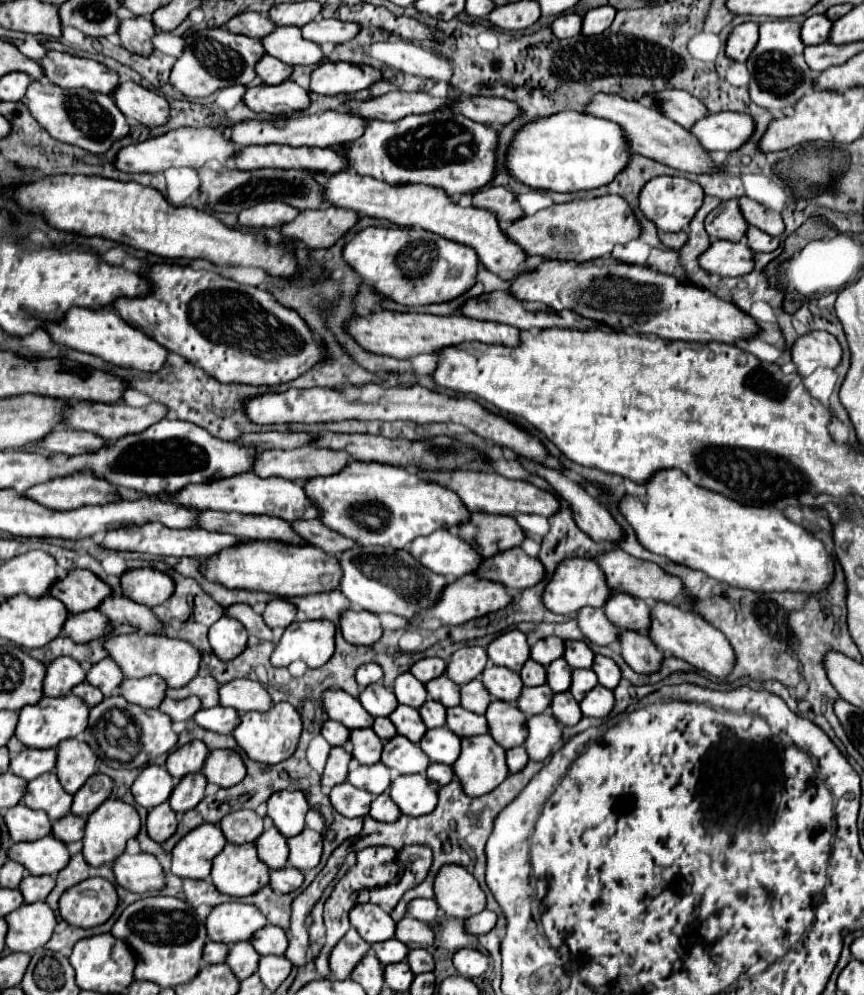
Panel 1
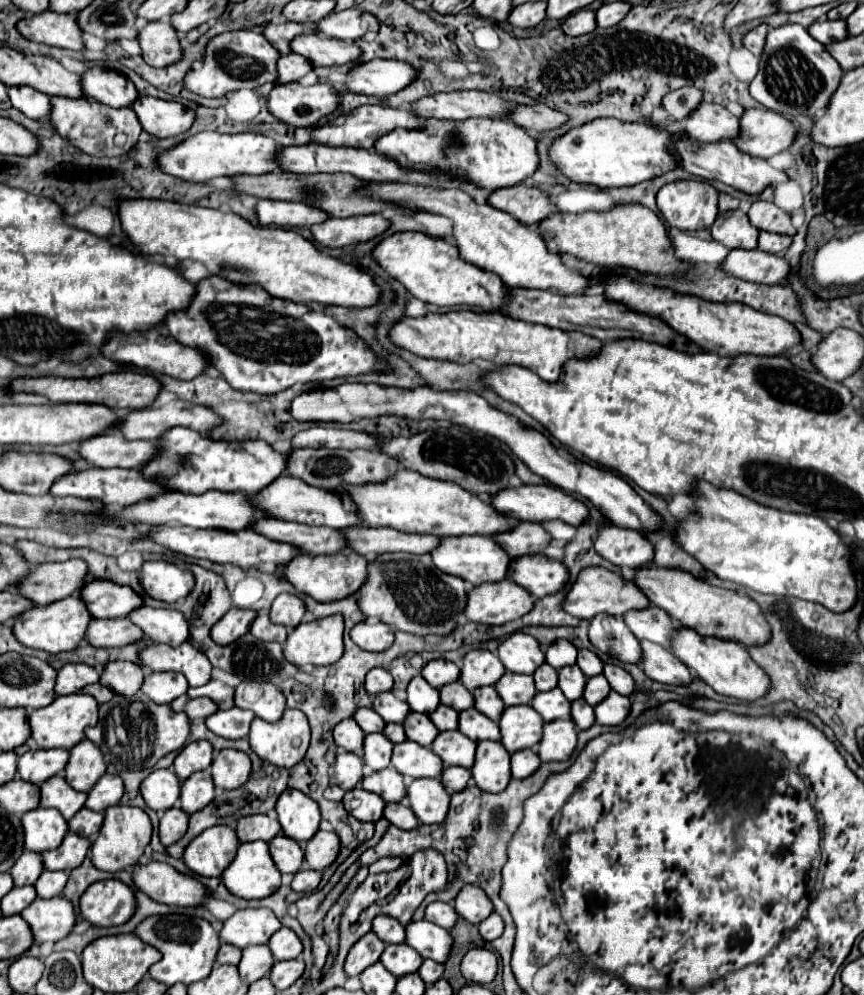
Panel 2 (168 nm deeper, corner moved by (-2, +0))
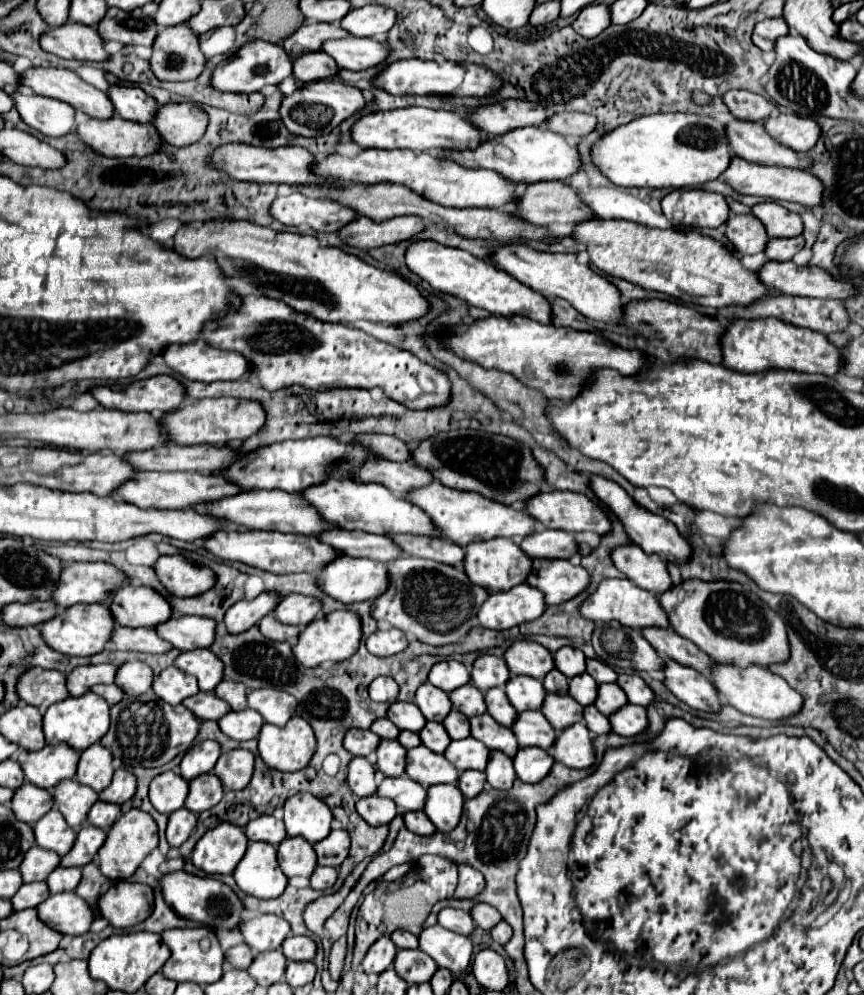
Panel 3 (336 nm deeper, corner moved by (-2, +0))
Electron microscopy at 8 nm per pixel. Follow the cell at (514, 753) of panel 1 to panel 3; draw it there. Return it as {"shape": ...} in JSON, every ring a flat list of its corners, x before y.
{"shape":[[521,748,513,760,517,776,529,784,541,782,551,772,553,762,553,756,543,748]]}

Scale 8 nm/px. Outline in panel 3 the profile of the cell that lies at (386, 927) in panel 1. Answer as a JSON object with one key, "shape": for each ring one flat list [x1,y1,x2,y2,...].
{"shape":[[397,930,391,934,391,940,395,942,397,948,419,948,419,940,417,936,405,932,405,930]]}

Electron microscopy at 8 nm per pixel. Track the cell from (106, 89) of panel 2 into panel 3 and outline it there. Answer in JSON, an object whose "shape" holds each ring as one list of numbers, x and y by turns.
{"shape":[[111,86,107,94,115,106,115,112,137,124,151,124,159,110,157,100,137,86]]}

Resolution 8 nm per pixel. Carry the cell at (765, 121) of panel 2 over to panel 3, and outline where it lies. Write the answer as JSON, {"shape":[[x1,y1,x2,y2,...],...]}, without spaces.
{"shape":[[777,114,765,120,765,128,773,138,801,152,809,152,821,136,821,128,813,118,801,118,797,114]]}

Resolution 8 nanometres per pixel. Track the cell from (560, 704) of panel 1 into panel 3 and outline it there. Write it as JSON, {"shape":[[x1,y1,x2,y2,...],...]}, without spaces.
{"shape":[[587,706,585,712,583,712,583,716,585,716,585,724,587,724,587,728,589,728,593,734,601,736,601,734,609,734,609,732,613,732,613,730,611,730,611,722,609,722,609,718,603,716,595,706]]}

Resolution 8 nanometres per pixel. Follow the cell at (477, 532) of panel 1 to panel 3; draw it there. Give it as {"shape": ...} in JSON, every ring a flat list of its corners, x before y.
{"shape":[[537,530,529,538,523,538,521,548,531,558,563,558,569,560,579,552,579,544,573,534,561,530]]}

